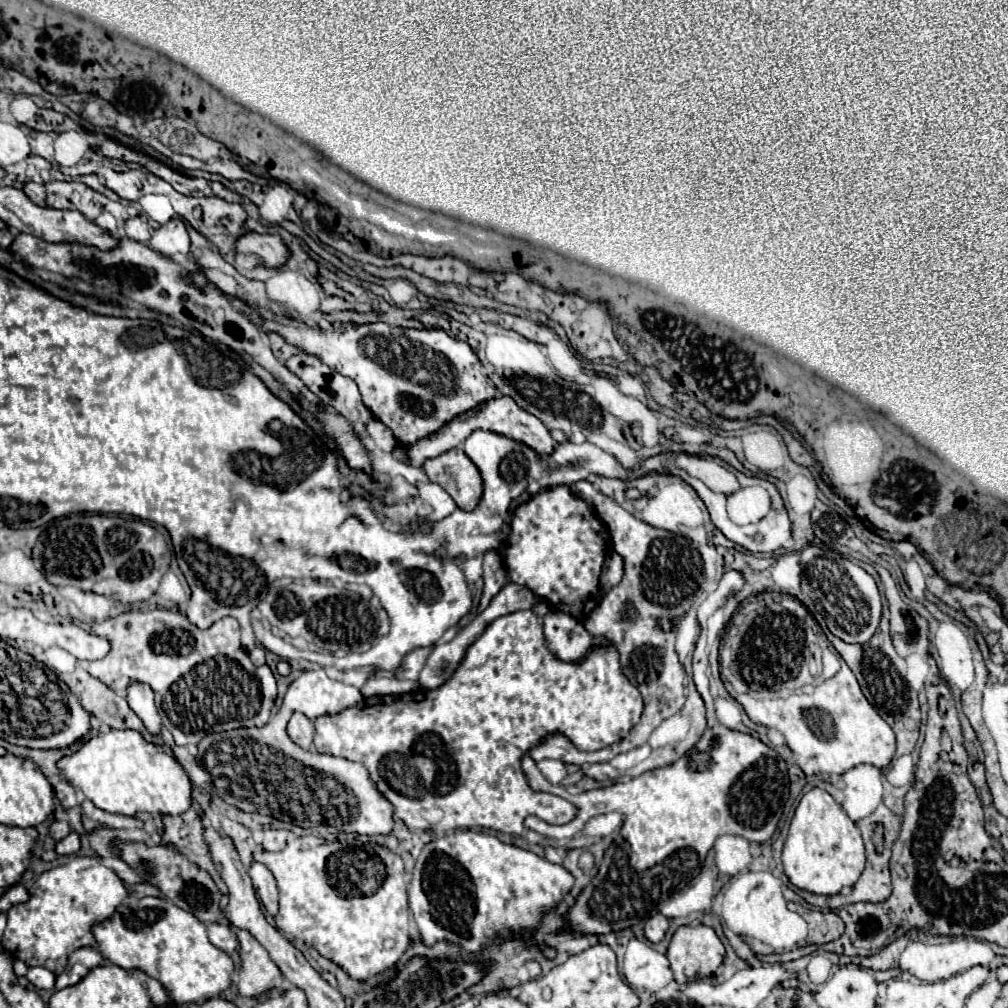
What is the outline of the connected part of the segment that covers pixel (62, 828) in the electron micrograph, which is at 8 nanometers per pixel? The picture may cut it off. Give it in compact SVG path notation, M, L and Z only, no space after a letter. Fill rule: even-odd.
M55 820L55 822L51 824L51 828L49 828L49 836L51 836L55 842L63 840L69 832L71 832L69 824L67 824L67 822L61 822L61 820Z

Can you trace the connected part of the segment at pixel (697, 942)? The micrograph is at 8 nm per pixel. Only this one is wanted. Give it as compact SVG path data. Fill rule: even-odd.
M681 926L667 948L671 970L679 984L709 978L725 958L725 946L709 926Z

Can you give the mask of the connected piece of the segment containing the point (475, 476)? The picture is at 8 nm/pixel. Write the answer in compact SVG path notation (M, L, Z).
M449 450L441 456L429 458L423 464L431 482L443 486L461 510L473 510L481 498L483 482L477 466L463 450Z

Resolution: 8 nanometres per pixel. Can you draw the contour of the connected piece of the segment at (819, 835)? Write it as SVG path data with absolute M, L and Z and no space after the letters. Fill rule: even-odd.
M811 788L799 802L795 816L789 826L789 834L783 846L783 870L789 878L789 882L801 890L823 894L823 896L835 896L841 892L843 886L853 886L861 872L865 868L865 846L859 828L855 822L849 820L847 812L833 800L833 796L821 788Z

